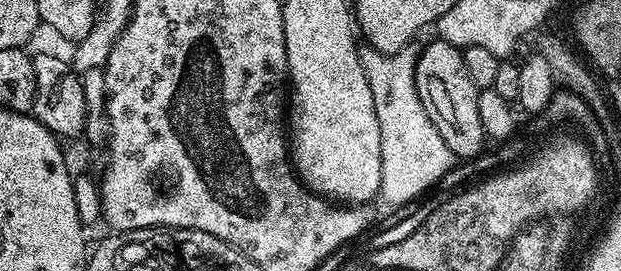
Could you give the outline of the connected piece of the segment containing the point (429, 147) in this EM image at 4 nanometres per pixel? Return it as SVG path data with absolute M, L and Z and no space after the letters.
M371 48L361 49L362 72L370 84L370 96L374 96L374 108L378 116L378 128L382 132L382 180L380 194L391 204L409 202L427 195L428 190L454 163L454 155L446 148L446 140L438 136L438 128L426 116L422 100L418 100L418 88L414 84L416 71L415 49L399 50L383 54Z

